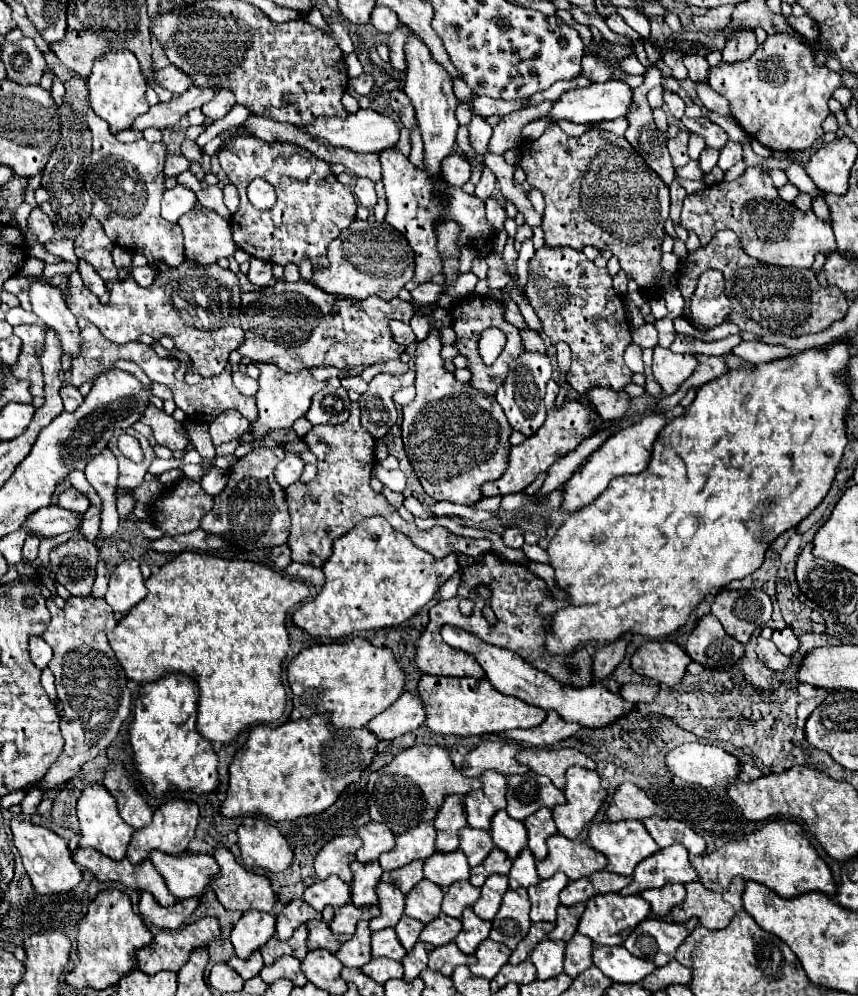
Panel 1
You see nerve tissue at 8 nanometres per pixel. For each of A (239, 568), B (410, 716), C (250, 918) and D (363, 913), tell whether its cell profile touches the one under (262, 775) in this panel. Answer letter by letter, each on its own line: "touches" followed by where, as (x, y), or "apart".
A: touches (259, 724)
B: touches (373, 733)
C: apart
D: apart

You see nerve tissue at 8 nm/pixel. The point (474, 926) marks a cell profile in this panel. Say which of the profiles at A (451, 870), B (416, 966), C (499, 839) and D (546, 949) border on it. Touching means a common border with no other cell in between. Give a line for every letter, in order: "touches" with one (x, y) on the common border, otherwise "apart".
A: apart
B: apart
C: apart
D: apart

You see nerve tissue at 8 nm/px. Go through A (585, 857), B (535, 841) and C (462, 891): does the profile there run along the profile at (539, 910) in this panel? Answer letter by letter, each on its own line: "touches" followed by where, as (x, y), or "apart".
A: touches (557, 872)
B: apart
C: apart

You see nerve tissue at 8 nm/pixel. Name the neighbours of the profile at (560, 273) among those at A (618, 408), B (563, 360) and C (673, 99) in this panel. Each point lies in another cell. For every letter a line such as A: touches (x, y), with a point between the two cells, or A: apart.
A: touches (604, 388)
B: touches (570, 352)
C: apart

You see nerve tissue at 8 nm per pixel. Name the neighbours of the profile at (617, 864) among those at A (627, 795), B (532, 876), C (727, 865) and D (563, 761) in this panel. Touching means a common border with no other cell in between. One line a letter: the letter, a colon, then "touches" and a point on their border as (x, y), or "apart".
A: touches (624, 819)
B: apart
C: apart
D: apart

